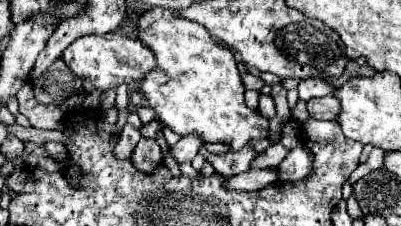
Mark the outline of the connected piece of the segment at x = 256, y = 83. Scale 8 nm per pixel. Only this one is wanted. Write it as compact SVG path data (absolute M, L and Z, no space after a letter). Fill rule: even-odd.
M239 65L239 73L241 73L241 79L243 79L243 85L245 85L245 89L255 89L255 91L259 91L265 83L263 83L263 79L259 79L257 75L251 75L251 73L247 73L247 69L245 69L245 65Z

